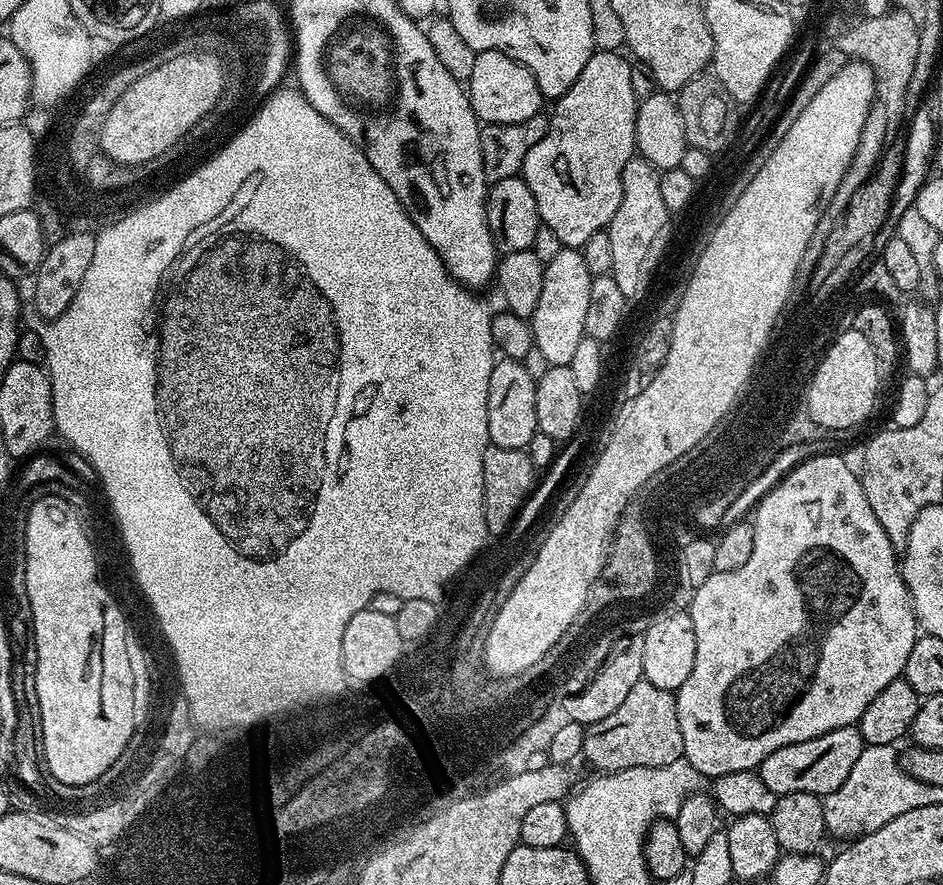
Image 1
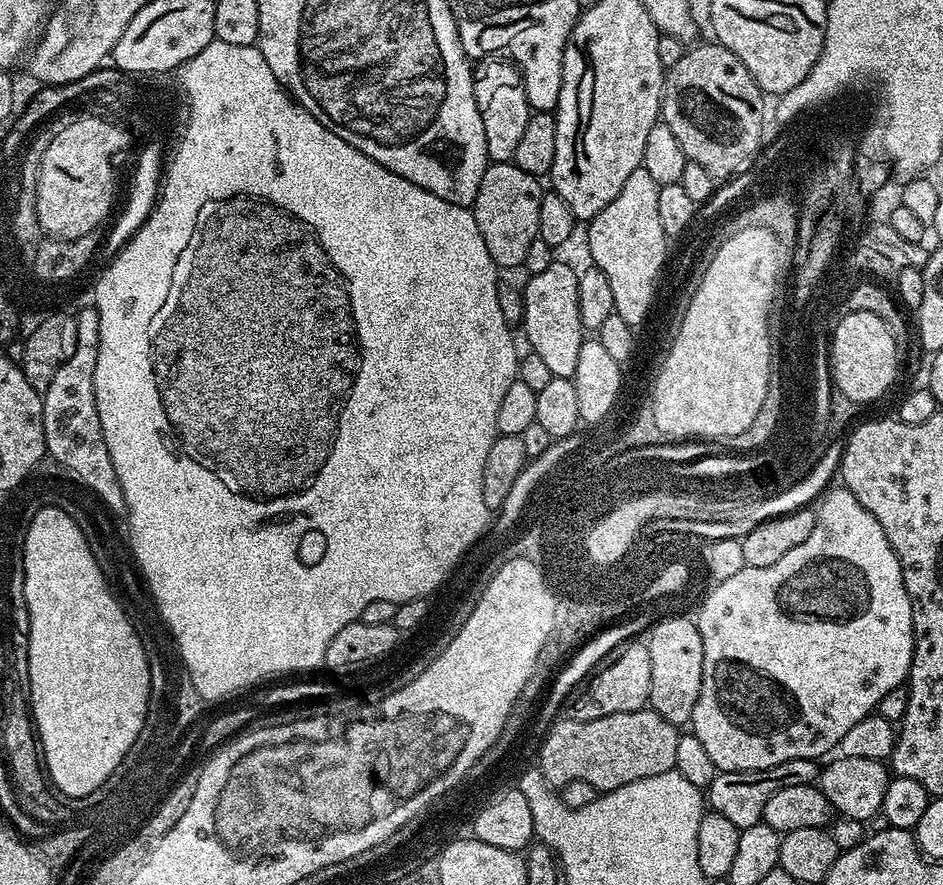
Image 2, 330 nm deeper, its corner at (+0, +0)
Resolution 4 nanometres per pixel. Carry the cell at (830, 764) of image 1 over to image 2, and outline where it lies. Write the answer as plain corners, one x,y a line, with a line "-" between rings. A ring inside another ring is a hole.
791,760
761,772
722,772
717,774
712,785
707,788
706,804
711,811
722,814
727,821
743,830
761,823
766,800
775,791
782,790
786,786
815,785
817,780
818,764
816,760

